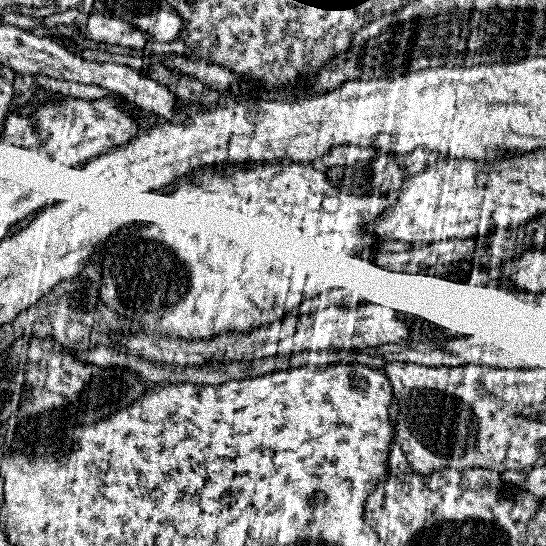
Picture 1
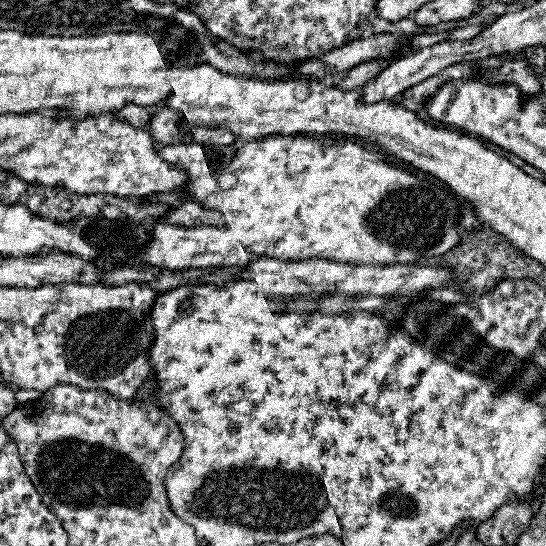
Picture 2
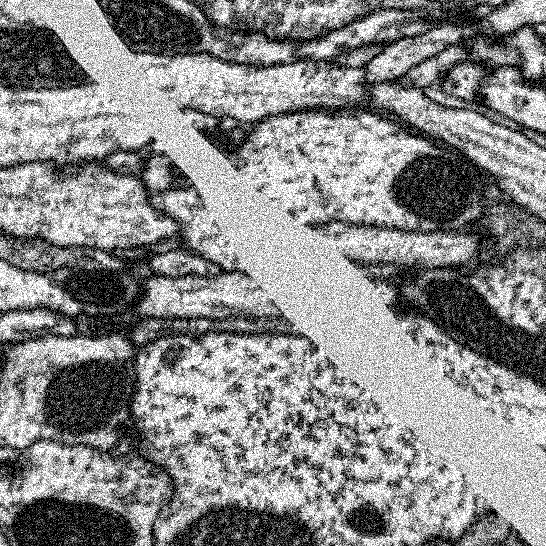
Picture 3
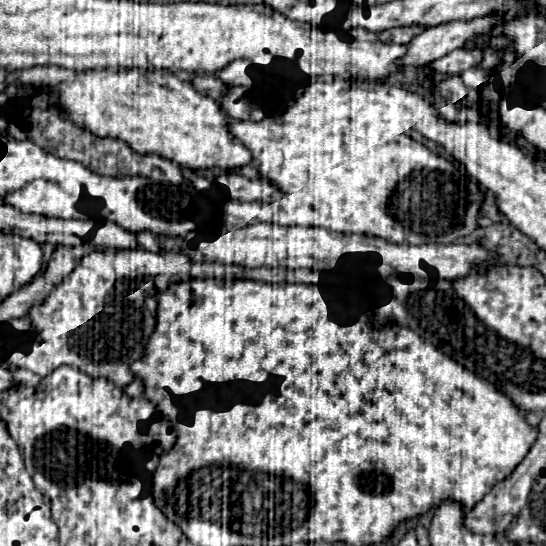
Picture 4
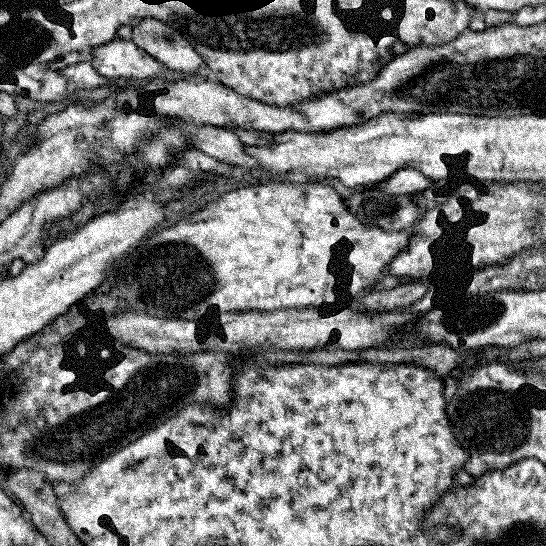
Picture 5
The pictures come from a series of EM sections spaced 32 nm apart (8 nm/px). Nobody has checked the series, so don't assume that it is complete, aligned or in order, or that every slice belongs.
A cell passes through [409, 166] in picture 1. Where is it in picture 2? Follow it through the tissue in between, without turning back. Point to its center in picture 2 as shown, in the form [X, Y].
[137, 116]

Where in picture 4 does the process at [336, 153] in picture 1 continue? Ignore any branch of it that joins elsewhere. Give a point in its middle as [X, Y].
[239, 73]

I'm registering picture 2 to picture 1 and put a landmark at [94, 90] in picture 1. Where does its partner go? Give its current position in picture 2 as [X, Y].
[462, 67]

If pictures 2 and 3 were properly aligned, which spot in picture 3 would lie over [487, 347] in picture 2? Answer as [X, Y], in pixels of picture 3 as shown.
[496, 326]

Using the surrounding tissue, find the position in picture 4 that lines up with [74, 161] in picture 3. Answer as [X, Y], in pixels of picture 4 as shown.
[158, 73]

